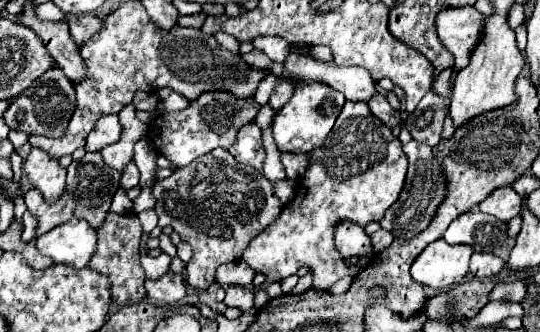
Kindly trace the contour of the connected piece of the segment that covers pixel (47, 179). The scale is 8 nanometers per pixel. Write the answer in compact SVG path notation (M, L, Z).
M33 148L27 160L23 162L23 170L29 178L29 184L43 194L47 204L53 204L65 190L65 168L59 166L57 160L51 160L47 152L41 148Z

